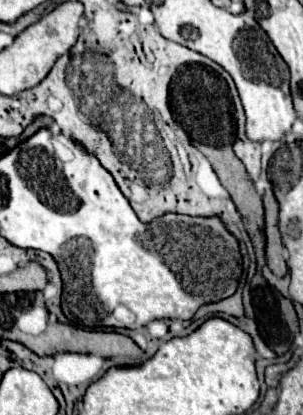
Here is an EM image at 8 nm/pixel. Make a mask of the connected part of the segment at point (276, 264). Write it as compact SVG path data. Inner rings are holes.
M267 190L263 194L263 202L265 202L265 236L267 236L267 266L271 268L271 272L279 278L283 278L287 274L287 266L285 266L285 258L283 258L283 244L281 244L281 234L279 234L279 226L277 226L277 214L279 214L279 206L277 200L273 196L271 190Z

